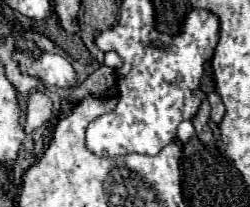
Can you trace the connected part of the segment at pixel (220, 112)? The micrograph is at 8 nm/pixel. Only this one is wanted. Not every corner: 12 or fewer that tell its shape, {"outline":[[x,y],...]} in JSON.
{"outline":[[211,93],[211,119],[219,123],[225,115],[219,93]]}

